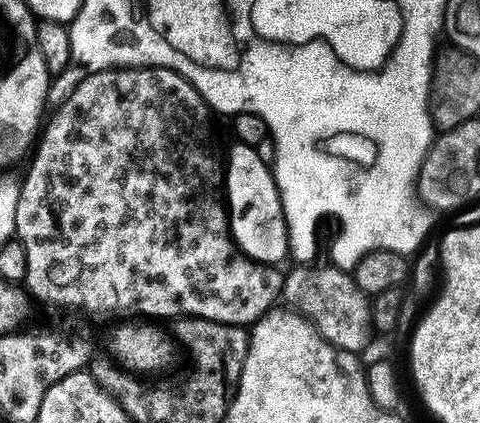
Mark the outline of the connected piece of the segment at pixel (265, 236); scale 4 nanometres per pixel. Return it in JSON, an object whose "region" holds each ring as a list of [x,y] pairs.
{"region":[[[237,142],[231,143],[230,153],[227,154],[226,160],[224,156],[224,200],[228,205],[228,219],[230,221],[230,235],[234,244],[237,245],[238,251],[246,256],[247,259],[253,261],[255,264],[265,266],[278,266],[281,265],[282,259],[287,259],[288,256],[288,237],[286,235],[286,218],[282,214],[282,198],[278,195],[278,184],[274,180],[274,173],[272,168],[260,162],[259,155],[256,148],[248,146],[247,144],[240,144]]]}

